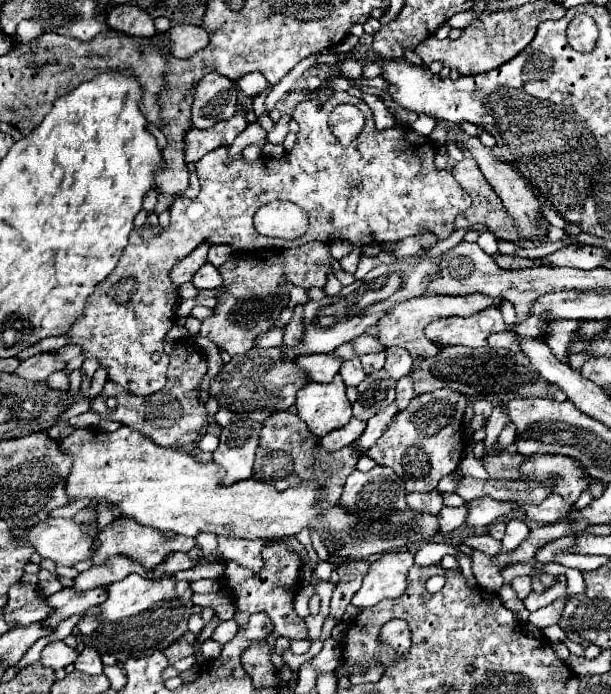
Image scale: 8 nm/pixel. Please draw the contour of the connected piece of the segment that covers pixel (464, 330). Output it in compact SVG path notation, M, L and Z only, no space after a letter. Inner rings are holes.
M486 308L468 318L444 318L426 326L424 334L428 340L438 342L440 346L468 346L480 348L486 346L486 338L492 332L506 330L500 310Z

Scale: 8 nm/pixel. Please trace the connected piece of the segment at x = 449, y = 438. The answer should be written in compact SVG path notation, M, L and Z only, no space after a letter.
M456 394L454 402L420 402L412 398L410 406L396 414L392 426L382 434L380 442L368 450L368 456L380 466L392 468L406 484L406 492L430 492L438 482L452 474L464 454L462 418L470 398Z

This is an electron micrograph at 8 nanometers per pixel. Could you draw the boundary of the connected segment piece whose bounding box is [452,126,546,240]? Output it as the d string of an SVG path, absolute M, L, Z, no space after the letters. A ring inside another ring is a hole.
M456 126L456 128L452 130L452 134L454 134L454 142L456 142L462 150L466 150L468 154L472 154L472 156L476 158L476 162L478 162L478 166L480 166L484 178L490 182L490 186L494 188L494 192L502 198L504 208L508 210L508 214L516 220L516 224L518 224L518 228L520 228L520 234L526 236L526 238L546 240L544 236L540 236L540 232L538 232L536 226L534 226L534 220L536 220L536 218L542 218L542 214L540 214L540 202L538 202L538 198L534 196L534 192L532 192L532 188L528 186L528 182L524 180L524 176L516 170L516 166L512 166L512 164L508 164L508 162L496 158L490 148L482 146L482 142L478 140L478 136L468 136L464 130L460 130L460 126Z

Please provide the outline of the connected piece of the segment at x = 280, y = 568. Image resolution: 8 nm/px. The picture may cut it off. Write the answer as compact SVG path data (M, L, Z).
M275 541L274 544L266 546L262 550L262 557L265 563L260 572L252 572L248 568L242 568L236 562L224 564L222 586L230 592L230 596L234 600L234 606L236 606L234 620L236 620L238 628L244 628L252 614L262 612L272 620L270 636L284 636L288 640L308 638L306 622L294 612L294 590L300 584L302 560L294 552L290 552L282 541Z

